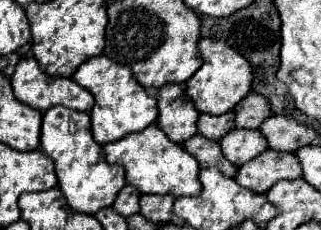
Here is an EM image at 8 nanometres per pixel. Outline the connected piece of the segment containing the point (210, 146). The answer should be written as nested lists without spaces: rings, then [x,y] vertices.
[[[193,135],[191,139],[187,139],[183,143],[183,149],[197,159],[199,167],[215,167],[223,175],[235,177],[235,169],[237,167],[223,157],[221,147],[219,147],[217,141],[211,141],[211,139],[203,137],[203,135]]]

